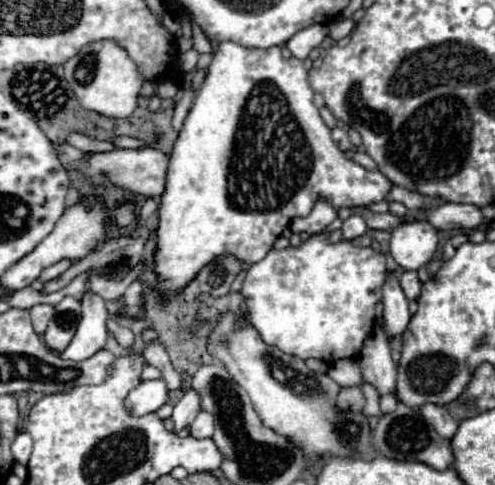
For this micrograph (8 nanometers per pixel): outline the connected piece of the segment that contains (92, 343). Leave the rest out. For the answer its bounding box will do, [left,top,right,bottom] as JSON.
[60,292,108,362]

